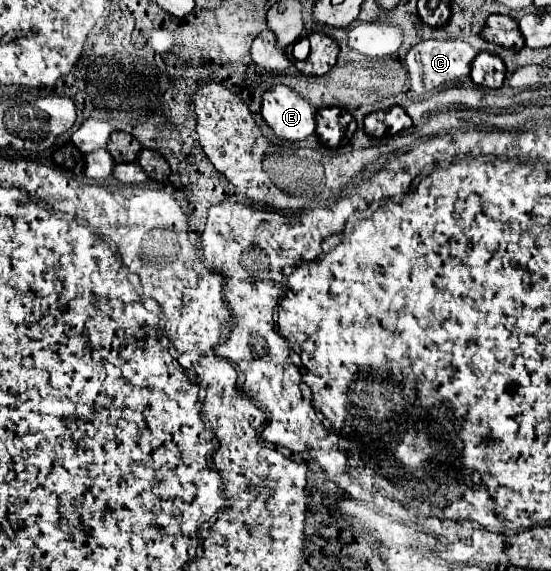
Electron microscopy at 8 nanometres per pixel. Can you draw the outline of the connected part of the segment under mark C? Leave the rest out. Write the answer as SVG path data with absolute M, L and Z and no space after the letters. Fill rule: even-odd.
M424 40L412 46L406 54L408 74L412 82L412 90L420 96L442 90L450 84L458 84L462 78L470 76L470 64L478 52L464 40Z

